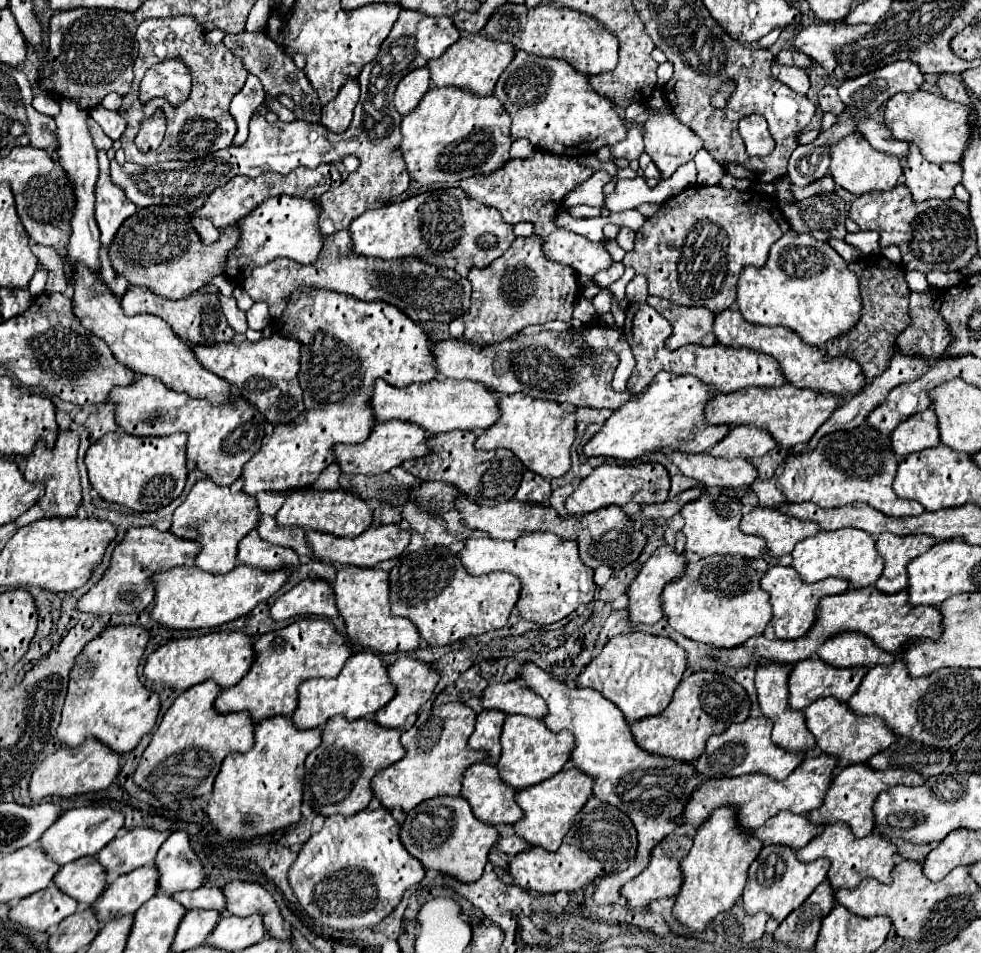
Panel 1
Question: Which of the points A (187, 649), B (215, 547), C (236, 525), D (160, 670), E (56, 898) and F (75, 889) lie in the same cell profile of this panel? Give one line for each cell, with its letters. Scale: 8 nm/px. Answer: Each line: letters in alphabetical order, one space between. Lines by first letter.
A D
B C
E
F

